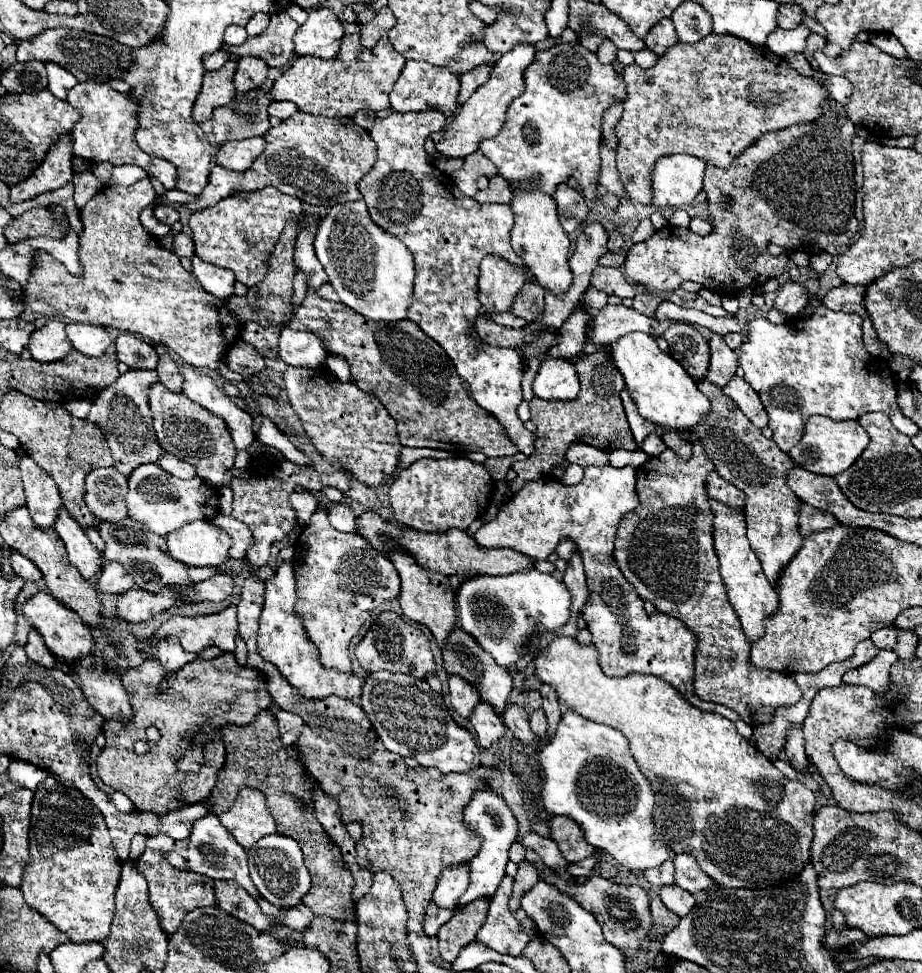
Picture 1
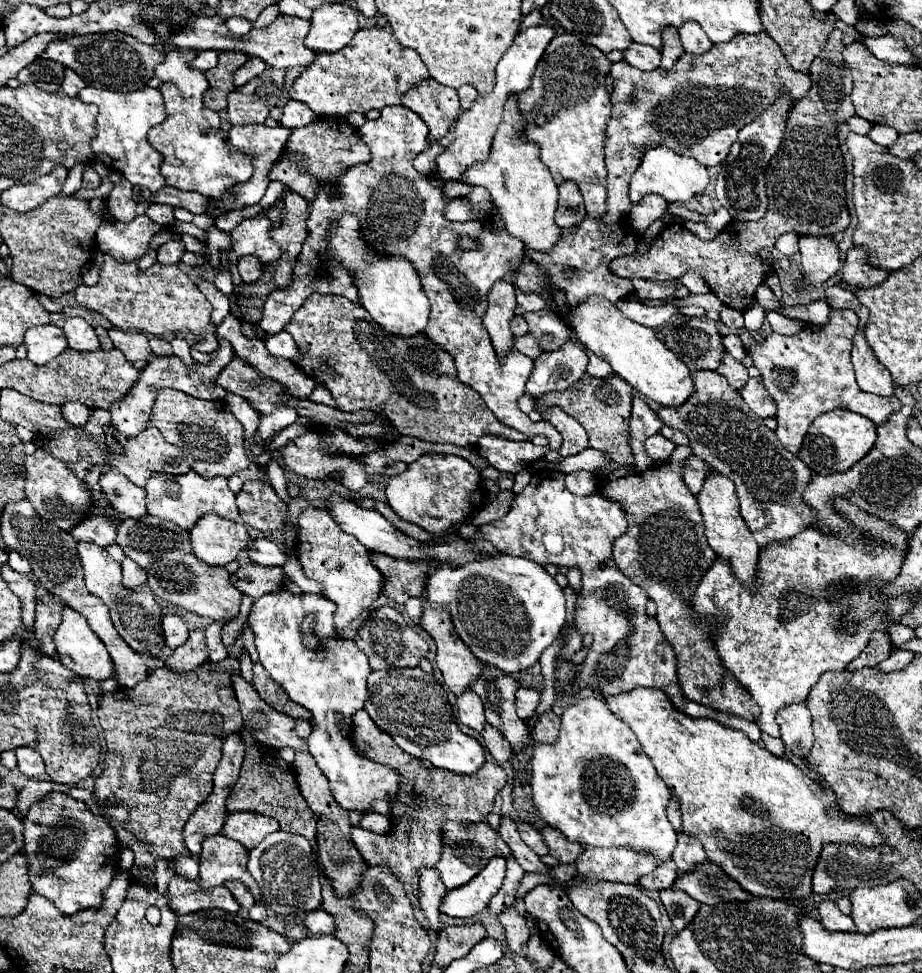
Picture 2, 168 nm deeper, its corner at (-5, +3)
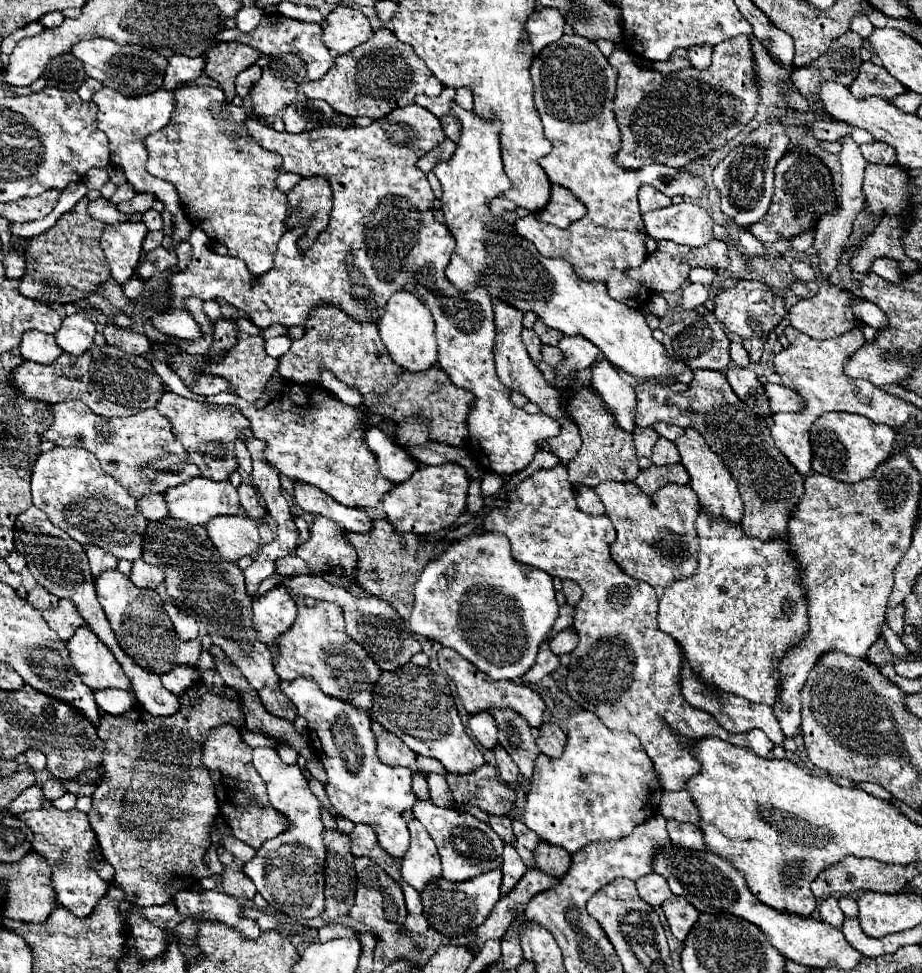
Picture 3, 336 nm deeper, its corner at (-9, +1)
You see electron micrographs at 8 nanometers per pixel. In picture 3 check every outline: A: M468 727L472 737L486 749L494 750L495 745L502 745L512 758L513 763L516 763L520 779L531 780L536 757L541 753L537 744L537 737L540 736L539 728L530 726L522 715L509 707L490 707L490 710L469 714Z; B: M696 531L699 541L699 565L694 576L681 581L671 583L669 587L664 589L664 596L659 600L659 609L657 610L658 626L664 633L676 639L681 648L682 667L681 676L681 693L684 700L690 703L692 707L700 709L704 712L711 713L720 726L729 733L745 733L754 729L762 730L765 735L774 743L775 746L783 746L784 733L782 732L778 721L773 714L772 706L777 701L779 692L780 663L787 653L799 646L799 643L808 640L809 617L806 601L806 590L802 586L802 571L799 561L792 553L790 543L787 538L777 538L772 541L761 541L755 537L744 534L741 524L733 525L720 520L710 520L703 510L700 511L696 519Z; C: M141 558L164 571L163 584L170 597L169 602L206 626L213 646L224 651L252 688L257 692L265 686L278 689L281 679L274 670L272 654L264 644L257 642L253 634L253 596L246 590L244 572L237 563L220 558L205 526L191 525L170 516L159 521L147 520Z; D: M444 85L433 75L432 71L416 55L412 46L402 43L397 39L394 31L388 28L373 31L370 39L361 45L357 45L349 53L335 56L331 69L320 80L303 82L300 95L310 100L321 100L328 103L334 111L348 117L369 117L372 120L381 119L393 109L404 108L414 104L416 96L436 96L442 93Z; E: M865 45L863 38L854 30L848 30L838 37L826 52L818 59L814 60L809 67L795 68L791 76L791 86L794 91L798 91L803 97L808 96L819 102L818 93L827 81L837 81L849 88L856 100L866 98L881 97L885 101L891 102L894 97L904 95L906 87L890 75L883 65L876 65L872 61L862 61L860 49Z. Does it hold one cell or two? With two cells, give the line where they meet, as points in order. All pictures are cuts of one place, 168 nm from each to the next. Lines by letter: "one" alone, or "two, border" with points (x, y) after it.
A: two, border (489, 710), (496, 724), (496, 735), (499, 743)
B: two, border (681, 650), (684, 652), (691, 668), (706, 683), (751, 702), (771, 706)
C: one
D: one
E: two, border (863, 61), (858, 67), (857, 75), (849, 85), (849, 88)

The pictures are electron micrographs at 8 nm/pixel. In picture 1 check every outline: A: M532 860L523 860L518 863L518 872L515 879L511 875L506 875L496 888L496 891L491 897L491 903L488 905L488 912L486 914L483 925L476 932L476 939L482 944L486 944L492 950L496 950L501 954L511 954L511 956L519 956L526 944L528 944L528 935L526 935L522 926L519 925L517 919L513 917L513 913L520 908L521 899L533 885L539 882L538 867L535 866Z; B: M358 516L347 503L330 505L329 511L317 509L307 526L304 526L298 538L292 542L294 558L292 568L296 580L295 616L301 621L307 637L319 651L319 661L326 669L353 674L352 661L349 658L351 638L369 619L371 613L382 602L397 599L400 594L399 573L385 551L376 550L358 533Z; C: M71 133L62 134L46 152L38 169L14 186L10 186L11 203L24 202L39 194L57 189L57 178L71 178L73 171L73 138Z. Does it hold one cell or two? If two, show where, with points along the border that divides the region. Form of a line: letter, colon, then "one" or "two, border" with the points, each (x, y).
A: two, border (514, 879), (508, 899), (508, 907), (512, 913)
B: two, border (328, 511), (327, 518), (333, 527), (343, 532), (357, 533)
C: one

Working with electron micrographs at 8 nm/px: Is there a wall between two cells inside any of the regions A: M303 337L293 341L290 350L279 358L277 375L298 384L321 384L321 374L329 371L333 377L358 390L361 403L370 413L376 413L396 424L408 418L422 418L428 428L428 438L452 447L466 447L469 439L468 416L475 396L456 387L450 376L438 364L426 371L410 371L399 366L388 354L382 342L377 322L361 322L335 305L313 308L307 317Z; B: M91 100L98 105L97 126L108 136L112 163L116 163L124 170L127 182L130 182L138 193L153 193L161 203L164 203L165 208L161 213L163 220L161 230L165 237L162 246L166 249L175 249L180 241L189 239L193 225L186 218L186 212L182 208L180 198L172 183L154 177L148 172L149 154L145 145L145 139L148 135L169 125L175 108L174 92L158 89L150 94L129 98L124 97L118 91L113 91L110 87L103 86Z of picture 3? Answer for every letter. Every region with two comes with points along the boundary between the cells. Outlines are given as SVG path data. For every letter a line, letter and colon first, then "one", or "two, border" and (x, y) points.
A: one
B: one

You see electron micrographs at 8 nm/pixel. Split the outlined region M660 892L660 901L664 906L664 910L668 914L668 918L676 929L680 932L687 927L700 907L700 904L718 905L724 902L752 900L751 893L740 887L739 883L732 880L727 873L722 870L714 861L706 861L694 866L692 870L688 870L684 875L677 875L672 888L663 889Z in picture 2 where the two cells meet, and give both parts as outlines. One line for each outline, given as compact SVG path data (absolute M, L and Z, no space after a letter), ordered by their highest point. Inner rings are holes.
M706 861L694 866L684 875L677 875L672 888L684 891L699 904L718 905L724 902L752 900L751 893L740 887L714 861Z
M676 888L663 889L659 892L660 901L676 932L682 931L696 916L700 904L696 899Z

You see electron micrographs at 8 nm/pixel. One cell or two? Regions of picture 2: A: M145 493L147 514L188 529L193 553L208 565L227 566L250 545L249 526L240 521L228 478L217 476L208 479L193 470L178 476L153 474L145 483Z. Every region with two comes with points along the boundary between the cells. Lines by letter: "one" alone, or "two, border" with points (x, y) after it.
A: two, border (239, 521), (223, 516), (220, 517), (215, 512), (210, 512), (204, 514), (190, 530)

